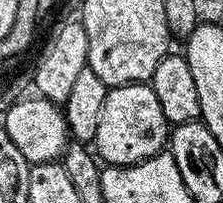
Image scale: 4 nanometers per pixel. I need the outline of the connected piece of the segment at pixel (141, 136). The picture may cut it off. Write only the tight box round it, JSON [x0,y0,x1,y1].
[92,82,168,166]

